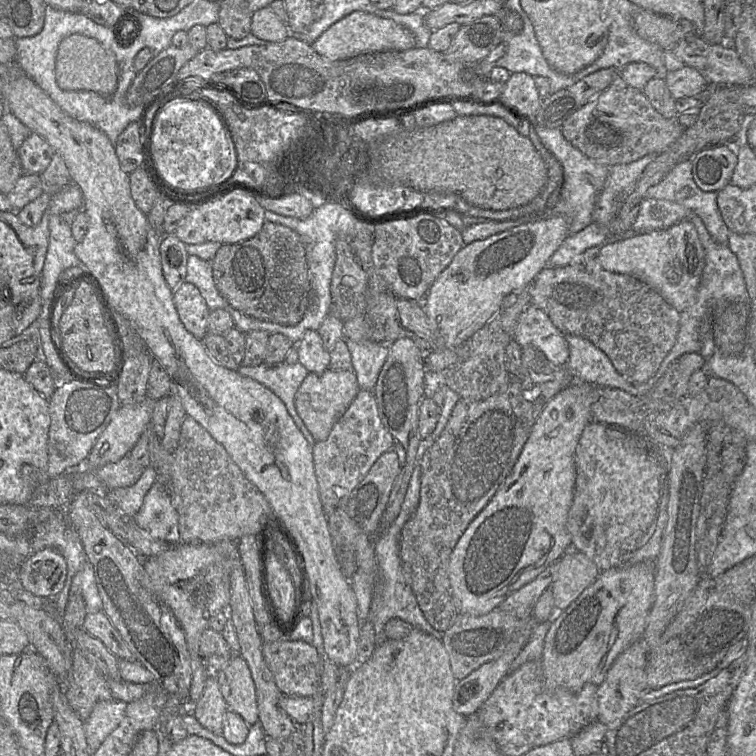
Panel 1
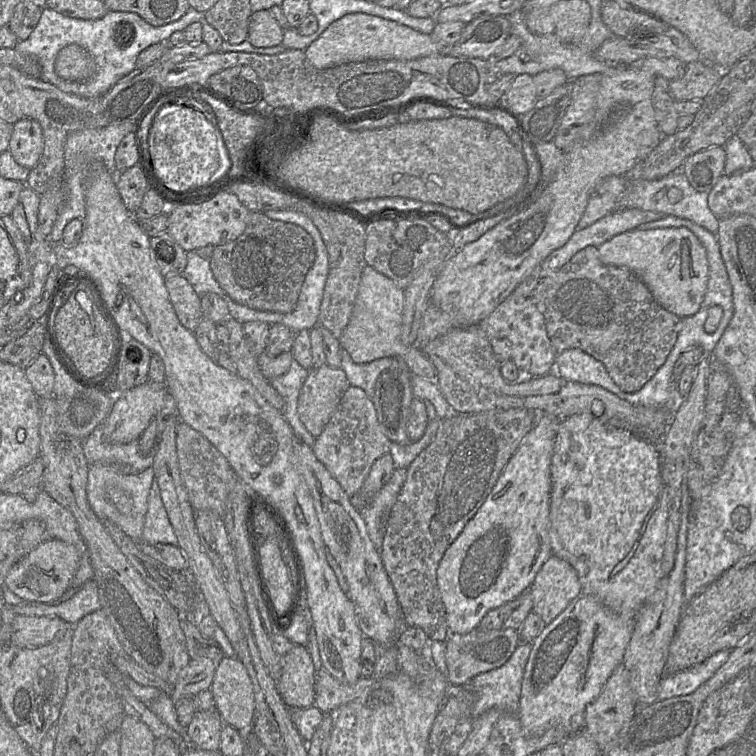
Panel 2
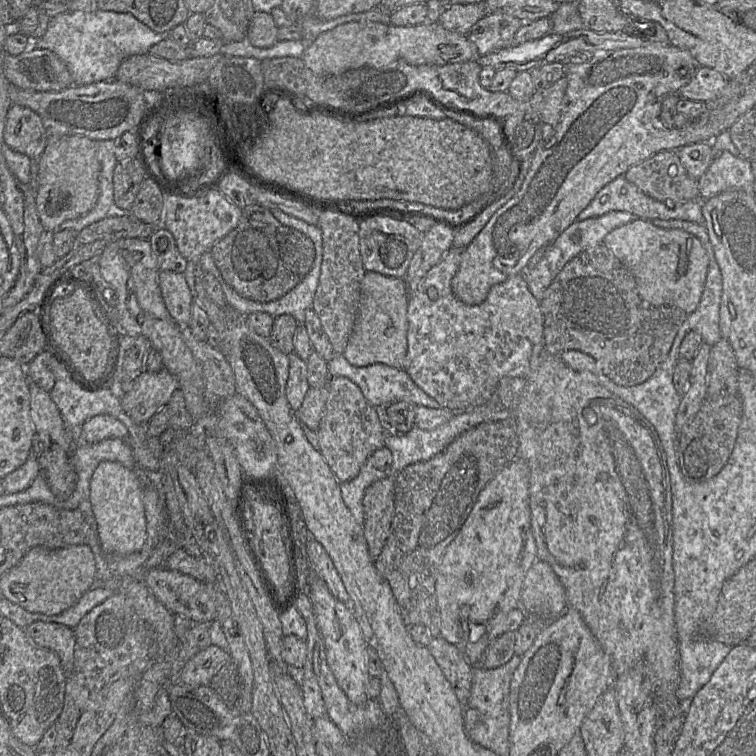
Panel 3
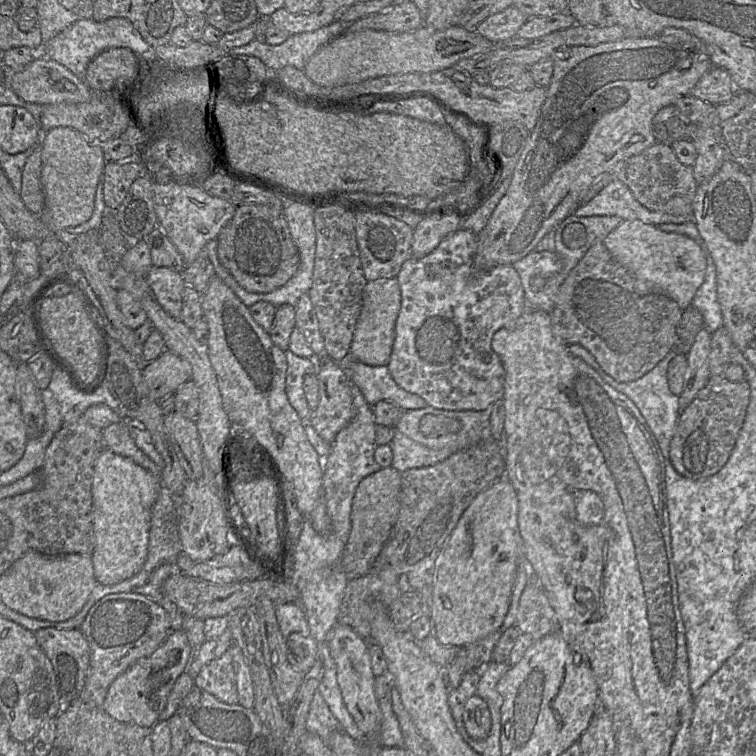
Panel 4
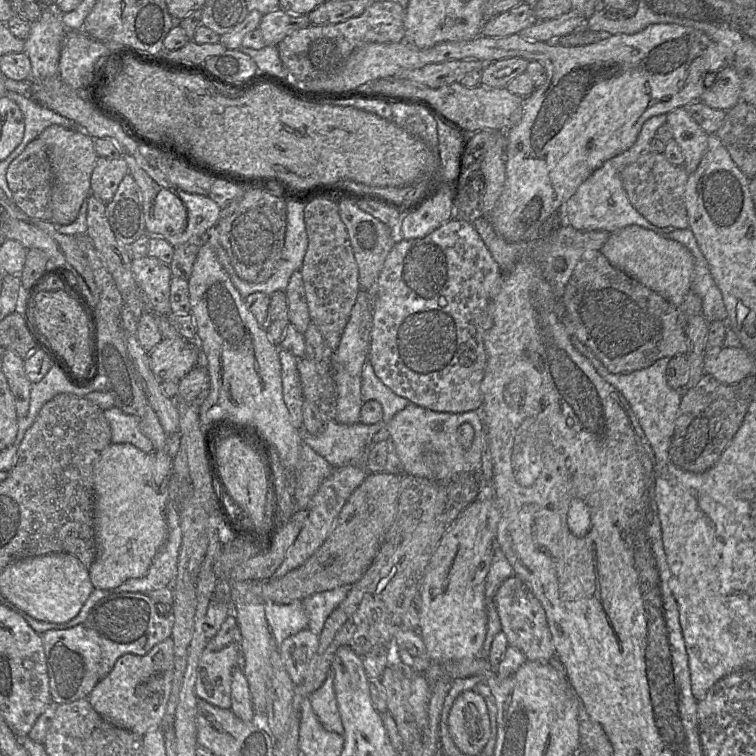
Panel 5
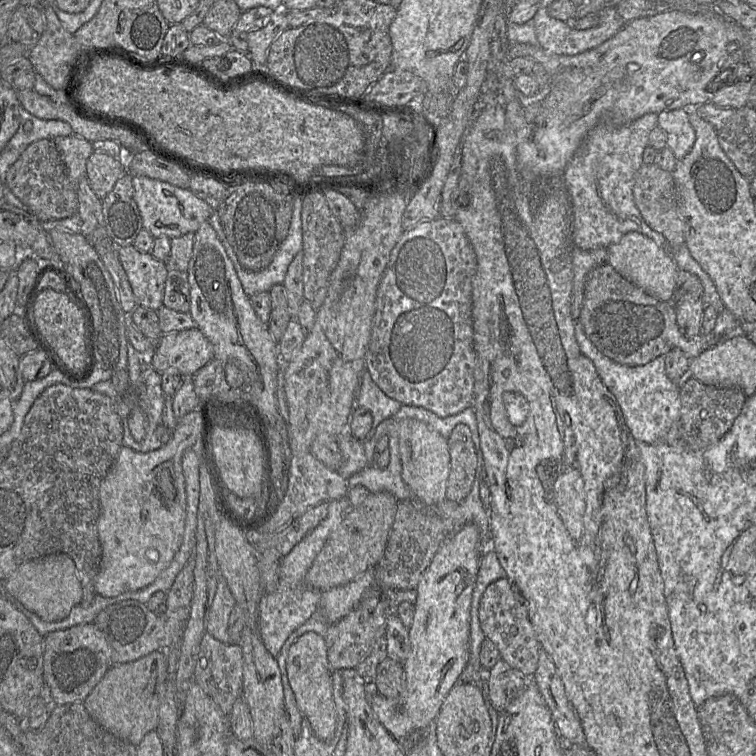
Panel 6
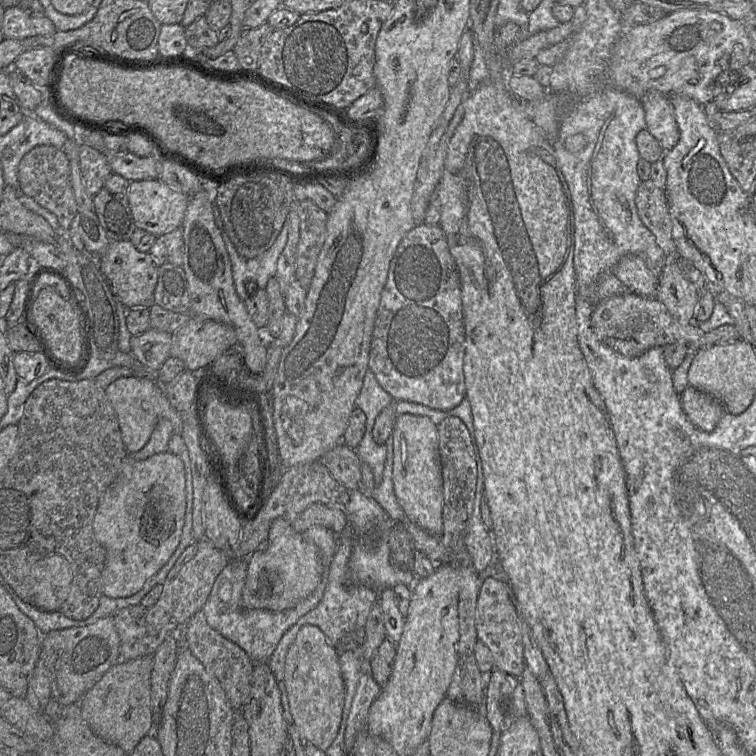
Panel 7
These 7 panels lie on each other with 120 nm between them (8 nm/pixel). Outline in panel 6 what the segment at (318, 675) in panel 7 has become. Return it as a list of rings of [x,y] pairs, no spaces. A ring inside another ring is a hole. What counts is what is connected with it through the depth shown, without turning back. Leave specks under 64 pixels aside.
[[[308,631],[299,636],[290,646],[286,659],[287,675],[294,692],[296,704],[321,741],[330,740],[337,725],[337,713],[332,694],[332,669],[327,657],[327,646],[323,636]]]

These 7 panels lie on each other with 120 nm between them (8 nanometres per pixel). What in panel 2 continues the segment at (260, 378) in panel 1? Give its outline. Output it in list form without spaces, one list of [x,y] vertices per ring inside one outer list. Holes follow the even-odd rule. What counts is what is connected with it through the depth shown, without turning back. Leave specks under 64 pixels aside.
[[[293,359],[288,371],[270,382],[284,400],[283,415],[293,429],[296,439],[312,448],[316,438],[307,431],[299,418],[297,410],[299,393],[309,375],[309,371]]]

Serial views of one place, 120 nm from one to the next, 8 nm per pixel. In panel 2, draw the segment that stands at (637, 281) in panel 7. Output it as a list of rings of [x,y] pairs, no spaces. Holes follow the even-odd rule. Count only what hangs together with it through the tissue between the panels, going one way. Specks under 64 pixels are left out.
[[[685,227],[638,228],[620,233],[598,247],[600,260],[631,270],[649,288],[656,302],[680,318],[697,313],[708,283],[708,260],[705,247]]]

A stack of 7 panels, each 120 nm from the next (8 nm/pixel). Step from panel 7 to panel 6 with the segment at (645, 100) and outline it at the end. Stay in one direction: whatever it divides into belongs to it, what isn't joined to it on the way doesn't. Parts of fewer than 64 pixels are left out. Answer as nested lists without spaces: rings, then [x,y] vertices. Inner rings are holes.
[[[676,109],[658,114],[657,126],[667,135],[666,146],[671,149],[677,161],[683,159],[692,149],[696,134],[690,124],[691,109]]]

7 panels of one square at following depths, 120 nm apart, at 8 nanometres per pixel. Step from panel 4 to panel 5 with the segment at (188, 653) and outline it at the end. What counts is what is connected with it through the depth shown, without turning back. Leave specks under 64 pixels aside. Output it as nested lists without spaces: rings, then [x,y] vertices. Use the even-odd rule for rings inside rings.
[[[169,637],[156,644],[146,655],[124,654],[118,658],[112,670],[99,680],[87,699],[107,722],[143,736],[150,729],[161,727],[171,693],[173,673],[174,642]]]

